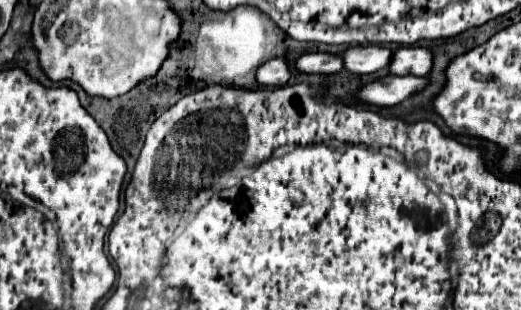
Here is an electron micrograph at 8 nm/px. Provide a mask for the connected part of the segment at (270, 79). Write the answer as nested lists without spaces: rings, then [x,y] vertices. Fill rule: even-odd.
[[[274,58],[264,62],[260,70],[256,70],[256,80],[262,86],[284,86],[290,78],[290,68],[284,58]]]

